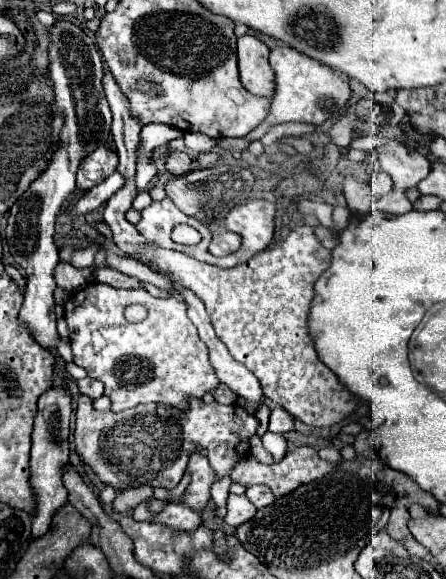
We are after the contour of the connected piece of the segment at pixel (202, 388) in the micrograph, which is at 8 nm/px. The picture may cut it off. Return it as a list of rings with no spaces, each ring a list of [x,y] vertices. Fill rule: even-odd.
[[[91,282],[85,288],[73,292],[71,300],[65,304],[65,320],[69,324],[73,362],[85,368],[89,378],[101,380],[105,384],[103,394],[111,398],[113,412],[121,412],[147,402],[161,402],[169,406],[187,404],[189,398],[201,398],[205,392],[215,390],[219,384],[217,374],[209,362],[207,346],[201,342],[201,338],[197,338],[197,330],[187,318],[187,306],[175,296],[155,298],[143,288],[119,290],[101,282]],[[129,304],[145,304],[149,308],[149,316],[139,324],[127,322],[123,312]]]

